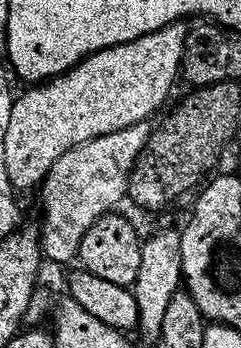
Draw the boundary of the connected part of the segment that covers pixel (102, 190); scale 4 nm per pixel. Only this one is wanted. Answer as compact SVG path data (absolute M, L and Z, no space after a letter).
M148 123L136 124L127 130L83 142L83 146L67 150L67 154L55 162L39 189L41 204L45 207L45 225L39 228L39 239L41 251L48 263L49 260L53 264L76 261L81 255L81 243L87 230L91 230L99 218L110 215L121 199L126 199L129 174L145 149L150 131Z

